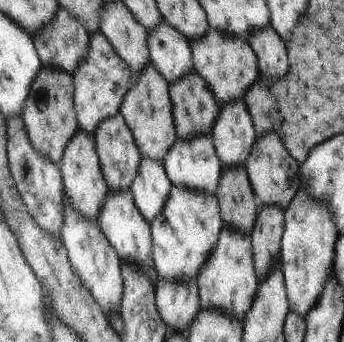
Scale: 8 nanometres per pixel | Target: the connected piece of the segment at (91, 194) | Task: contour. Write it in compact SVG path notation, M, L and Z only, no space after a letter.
M82 129L76 131L74 138L70 140L70 146L66 148L66 154L62 155L58 165L61 170L64 193L69 196L73 207L86 218L96 219L109 188L101 168L95 136Z

